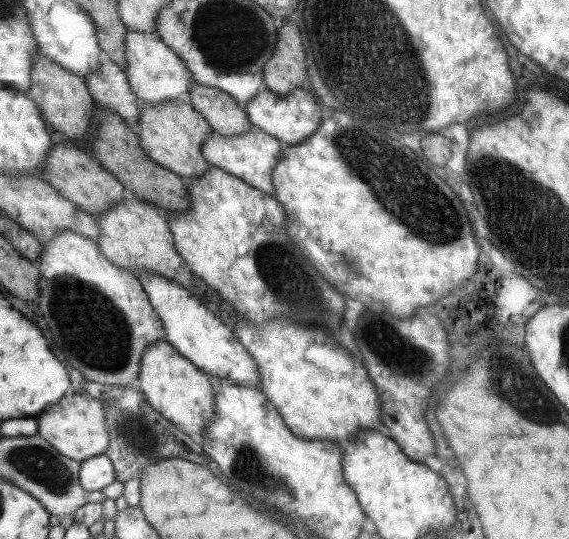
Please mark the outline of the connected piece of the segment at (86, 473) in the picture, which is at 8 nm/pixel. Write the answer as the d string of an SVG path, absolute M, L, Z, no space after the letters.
M102 454L81 462L80 482L88 493L102 492L117 481L113 461Z

